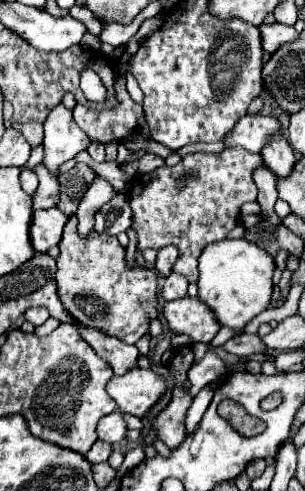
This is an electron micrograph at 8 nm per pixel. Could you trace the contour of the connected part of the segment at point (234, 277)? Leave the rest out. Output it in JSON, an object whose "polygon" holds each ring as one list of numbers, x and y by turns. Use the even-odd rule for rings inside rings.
{"polygon":[[244,238,208,244,200,254,198,298,212,310,220,326,232,328,238,336,254,316,270,306,272,270,274,258]]}

